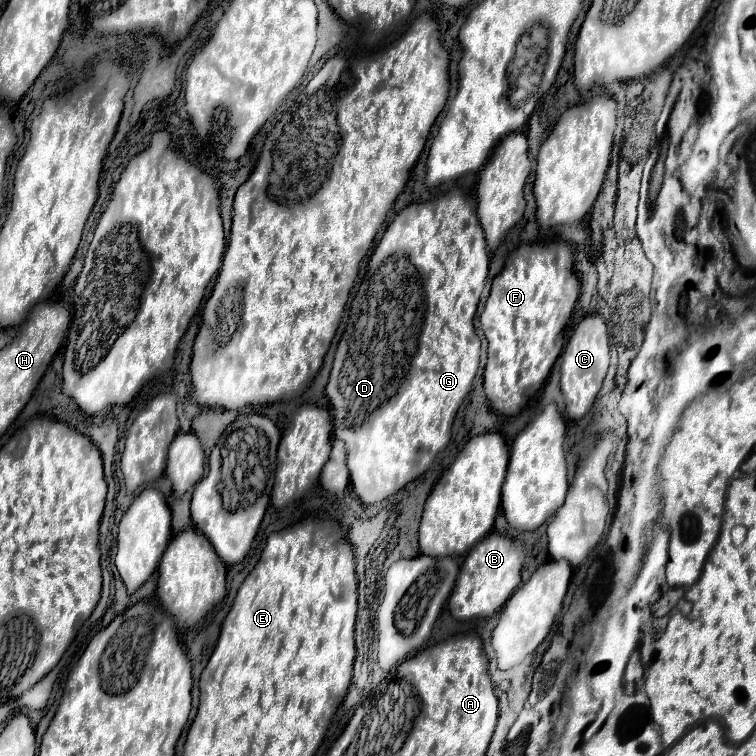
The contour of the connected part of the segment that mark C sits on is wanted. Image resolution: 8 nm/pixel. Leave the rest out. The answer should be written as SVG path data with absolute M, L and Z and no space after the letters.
M586 316L574 330L570 342L566 344L562 352L562 394L566 398L566 414L570 420L580 420L594 404L602 380L606 376L608 364L610 364L610 352L608 352L608 330L600 316Z

